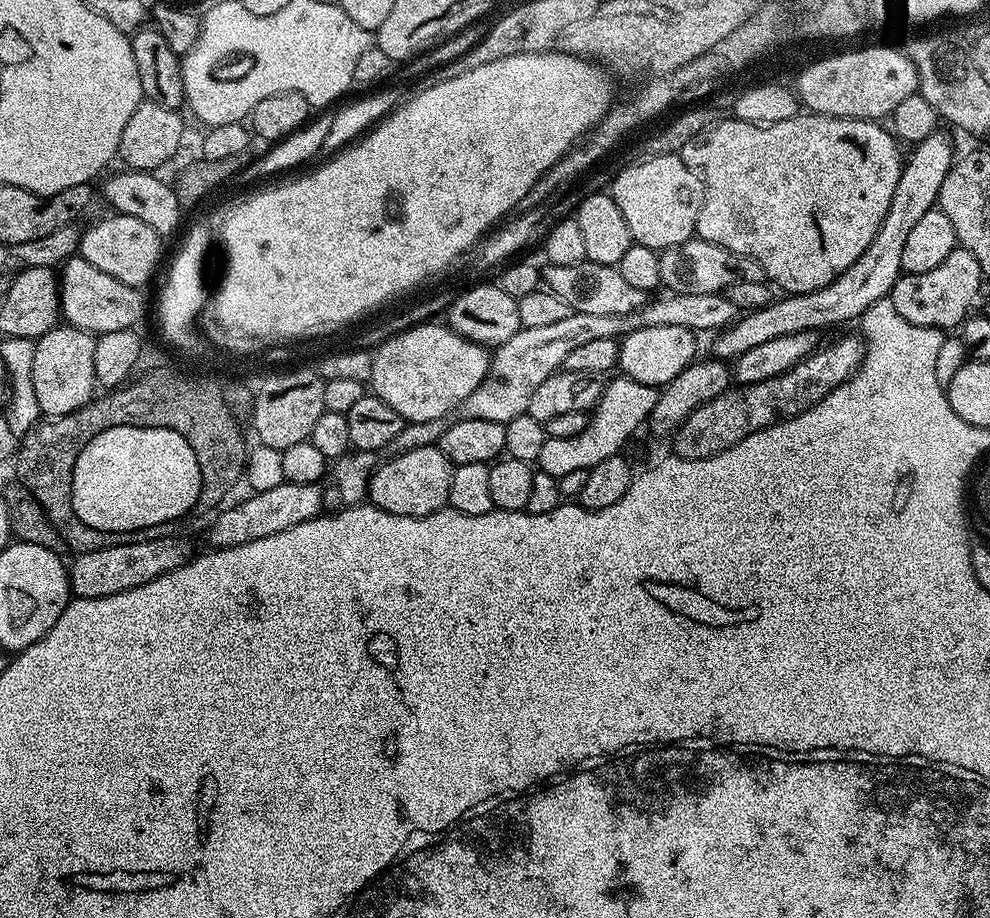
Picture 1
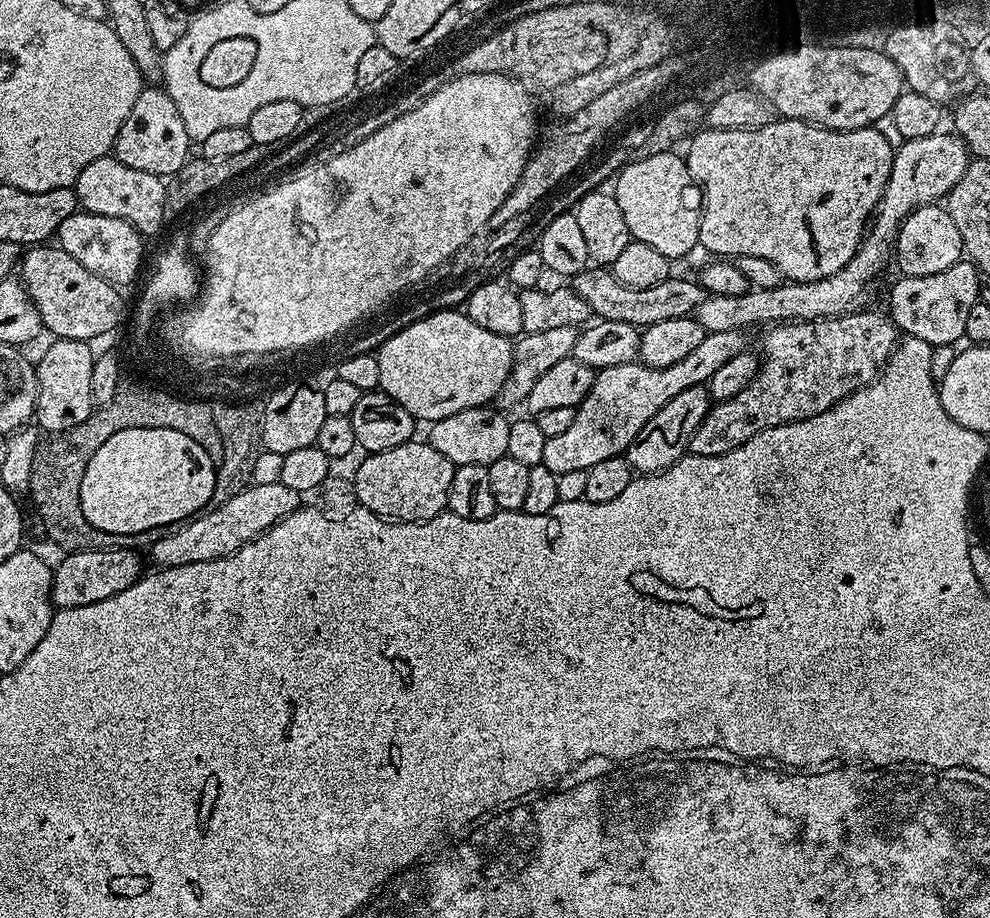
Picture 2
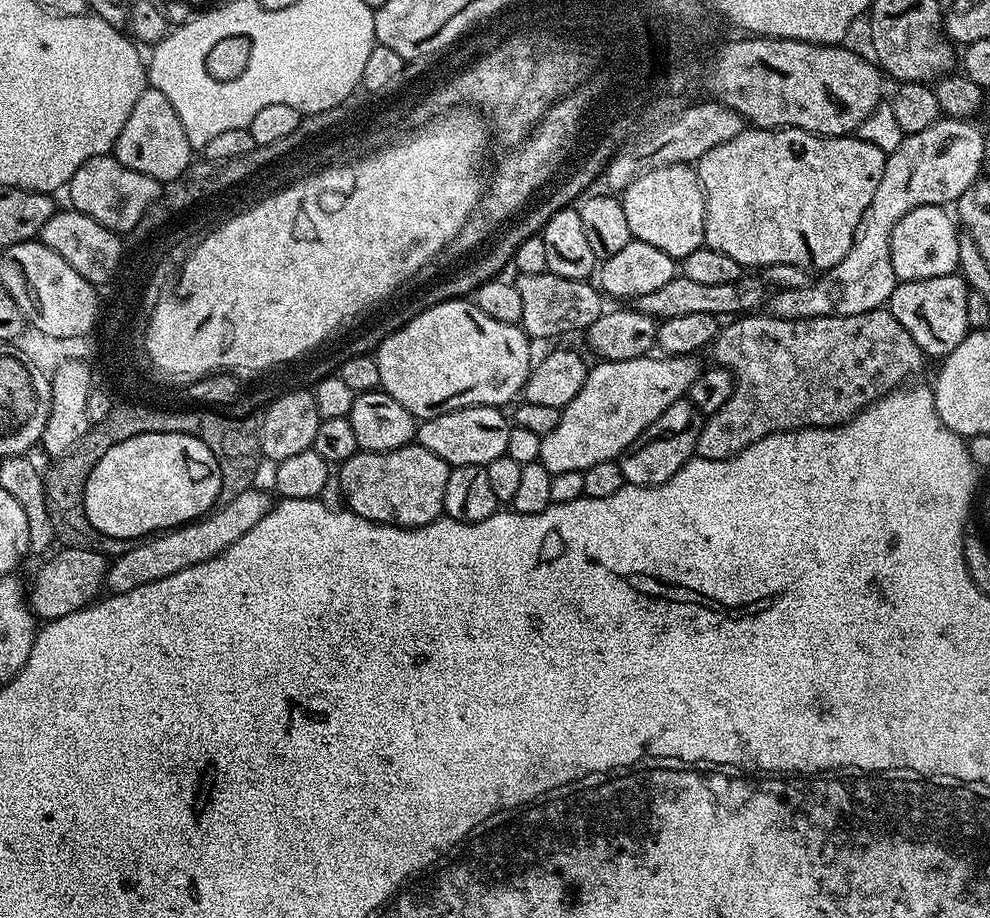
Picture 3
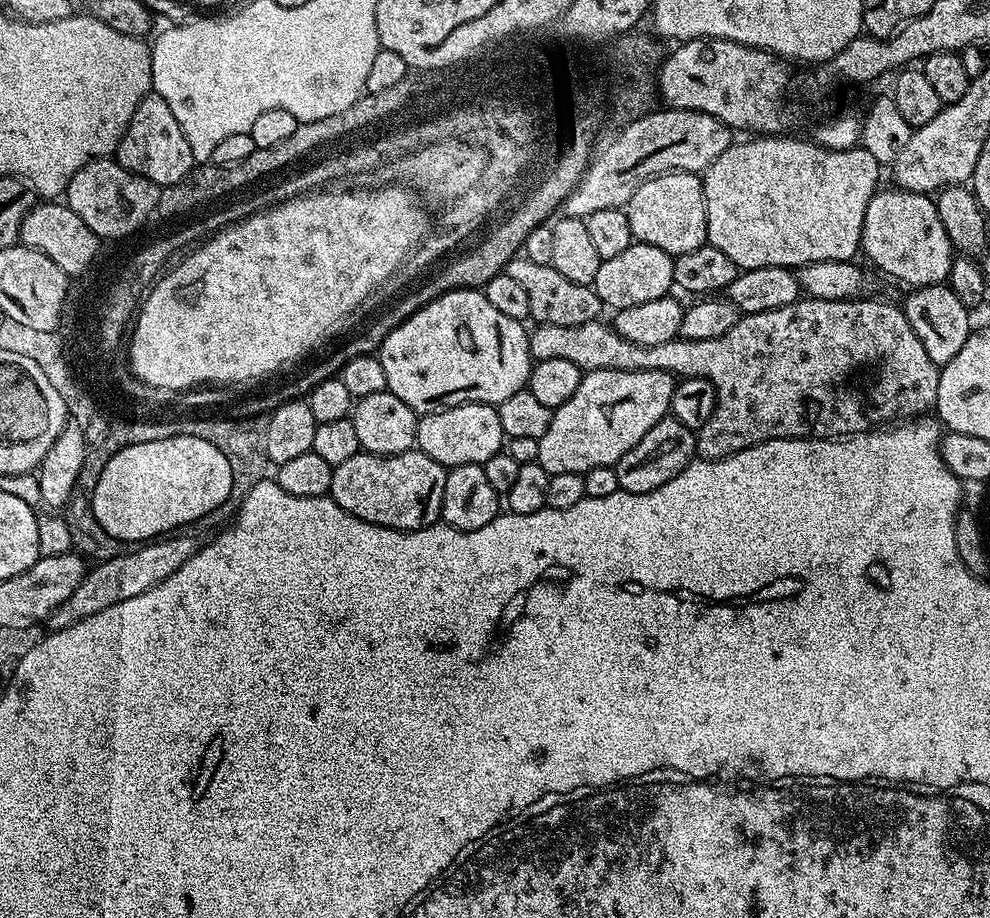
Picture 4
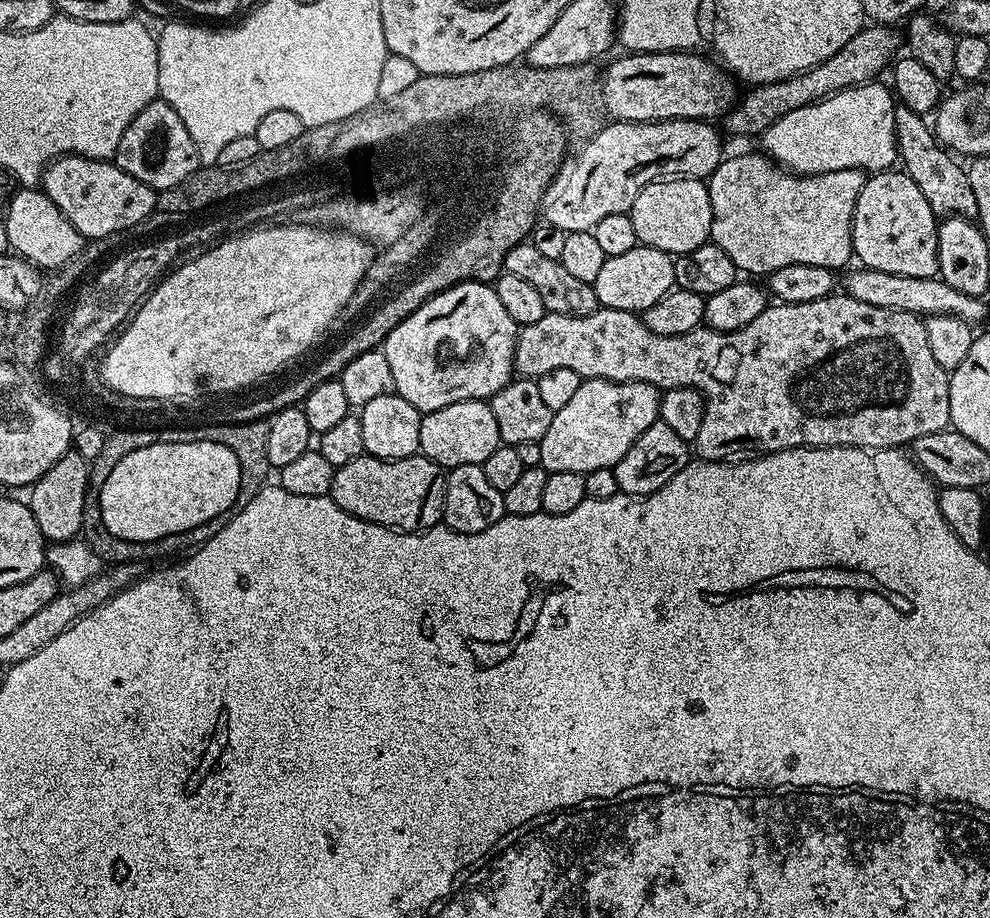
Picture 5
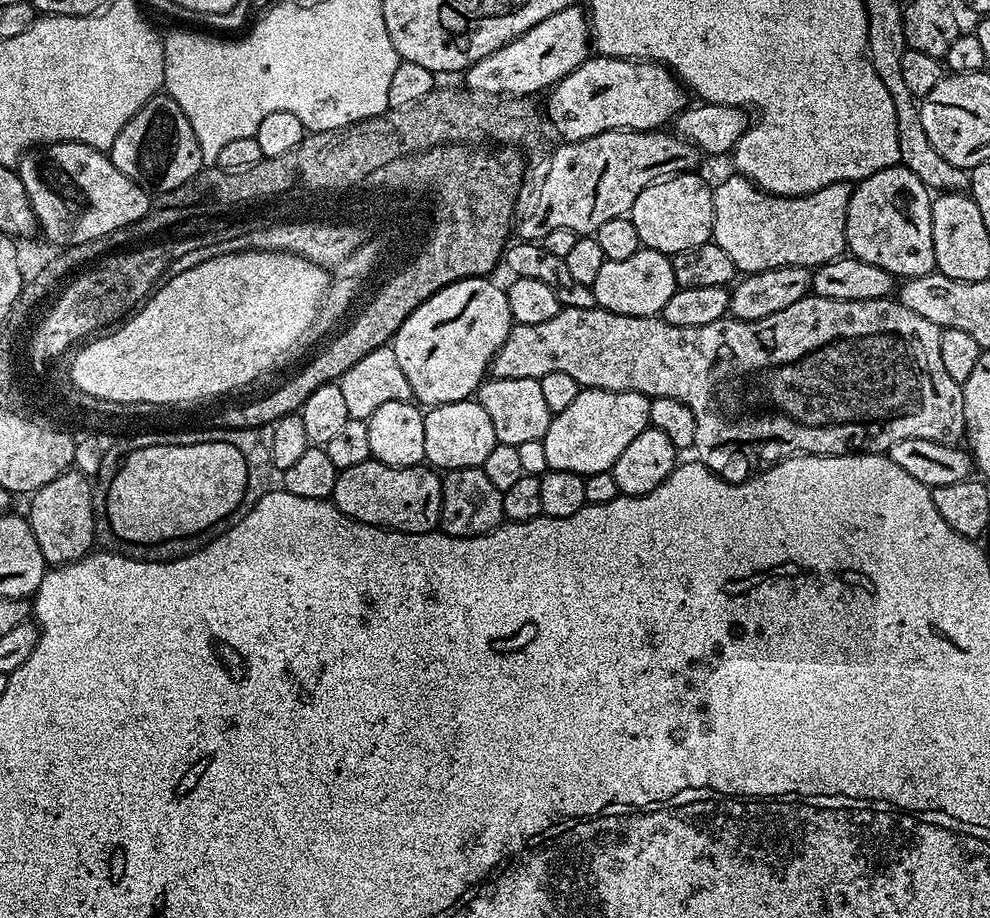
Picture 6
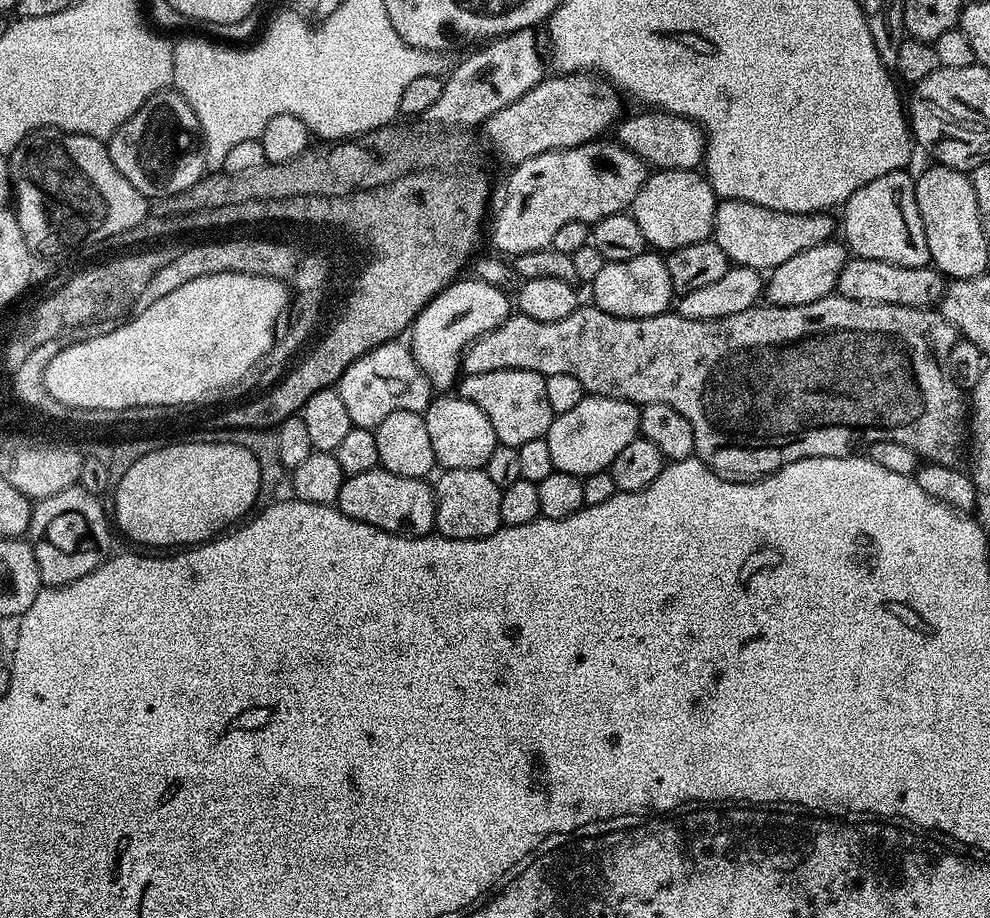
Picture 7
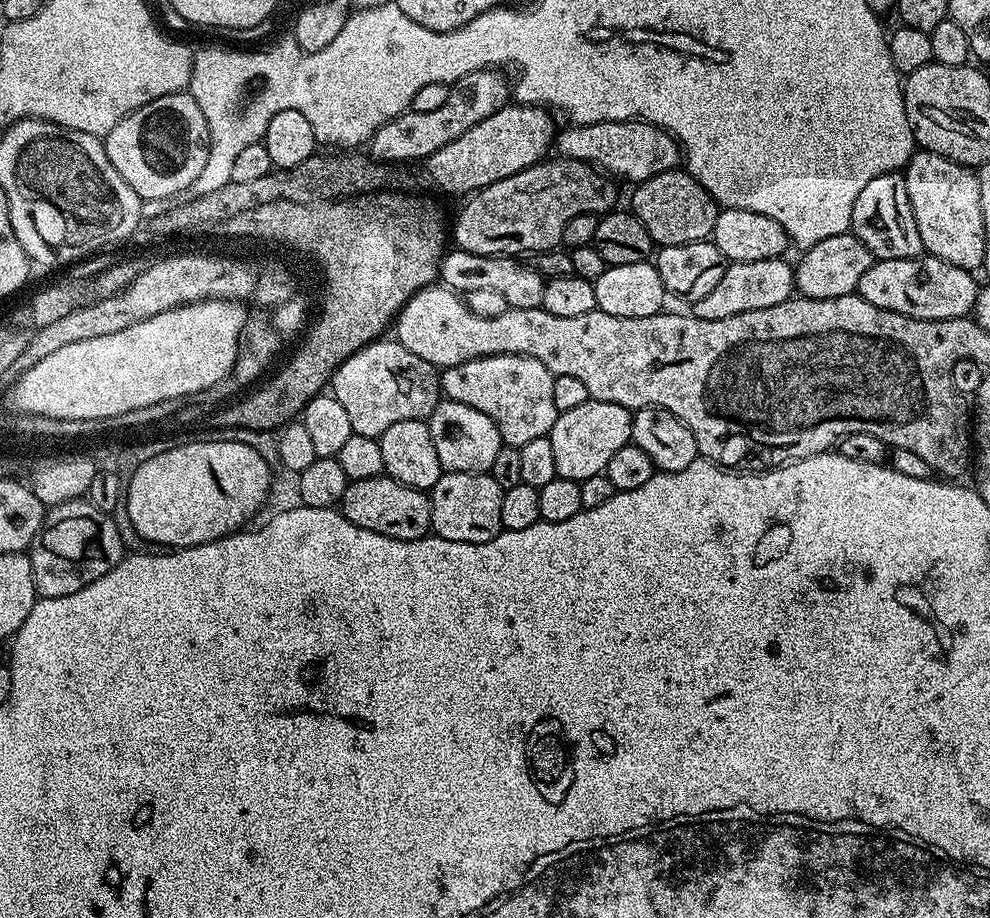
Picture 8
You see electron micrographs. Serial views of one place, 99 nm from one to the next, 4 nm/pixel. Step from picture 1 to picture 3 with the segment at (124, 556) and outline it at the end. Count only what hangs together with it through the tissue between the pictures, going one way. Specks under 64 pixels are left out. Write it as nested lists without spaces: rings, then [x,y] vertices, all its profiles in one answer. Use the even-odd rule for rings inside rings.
[[[61,547],[59,551],[57,556],[49,555],[44,560],[49,559],[37,570],[32,584],[30,580],[30,607],[44,622],[66,618],[66,614],[74,614],[95,604],[108,575],[109,561],[100,552],[65,547]]]

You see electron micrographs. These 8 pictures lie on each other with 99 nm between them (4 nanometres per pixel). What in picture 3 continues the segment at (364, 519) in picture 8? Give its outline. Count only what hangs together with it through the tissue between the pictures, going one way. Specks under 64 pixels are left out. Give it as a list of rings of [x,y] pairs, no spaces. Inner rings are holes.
[[[415,442],[402,446],[398,450],[390,450],[389,452],[356,452],[344,464],[339,465],[340,472],[340,492],[344,495],[347,511],[358,514],[367,520],[373,520],[376,524],[395,524],[397,528],[422,528],[425,524],[441,519],[444,511],[444,499],[446,498],[446,482],[450,478],[452,468],[442,458],[438,458],[438,454],[430,454],[430,450],[423,448],[421,444]]]

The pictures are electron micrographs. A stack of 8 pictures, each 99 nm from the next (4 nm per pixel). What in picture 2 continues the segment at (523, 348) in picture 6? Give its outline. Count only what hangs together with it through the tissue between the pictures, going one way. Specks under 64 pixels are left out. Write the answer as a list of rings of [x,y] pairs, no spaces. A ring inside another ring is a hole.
[[[864,311],[769,327],[759,372],[742,394],[713,403],[698,430],[694,430],[688,452],[694,456],[721,456],[742,446],[754,434],[762,434],[762,430],[814,418],[872,383],[896,351],[898,329],[883,311]]]

